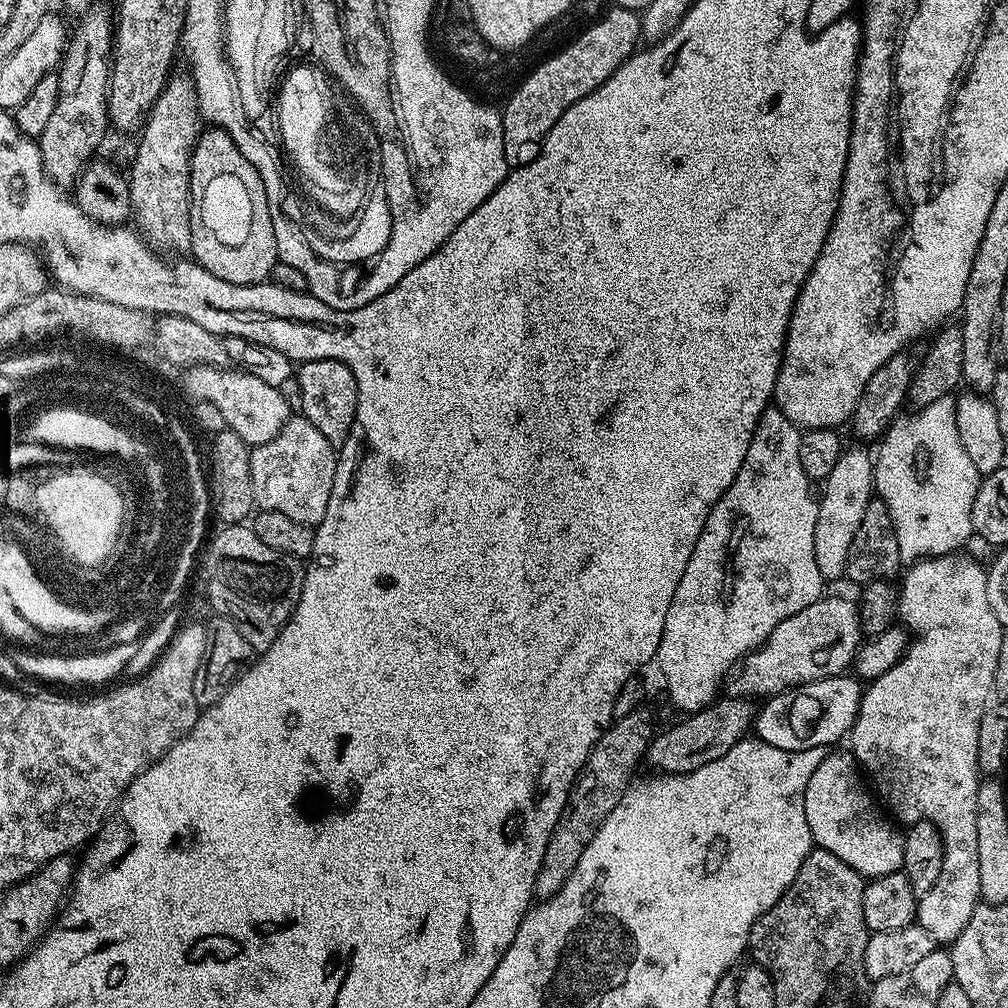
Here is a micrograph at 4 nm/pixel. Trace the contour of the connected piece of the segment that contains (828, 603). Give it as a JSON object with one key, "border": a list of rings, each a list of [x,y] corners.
{"border":[[[828,596],[825,600],[824,597],[818,598],[806,610],[798,610],[798,614],[790,614],[790,618],[778,622],[778,626],[774,626],[774,630],[761,642],[760,647],[753,648],[744,657],[738,671],[731,677],[731,695],[743,698],[755,698],[754,696],[767,698],[793,688],[800,688],[803,684],[809,684],[815,680],[843,676],[853,667],[853,660],[861,643],[862,633],[857,605],[853,601],[851,604],[850,601],[843,600],[840,596]]]}

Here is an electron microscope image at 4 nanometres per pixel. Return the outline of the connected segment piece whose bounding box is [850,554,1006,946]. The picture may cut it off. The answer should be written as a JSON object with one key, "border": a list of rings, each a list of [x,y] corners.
{"border":[[[962,555],[931,556],[928,559],[919,560],[912,564],[903,573],[903,576],[905,575],[904,585],[899,585],[898,588],[898,620],[911,633],[914,639],[909,643],[904,655],[900,657],[900,660],[897,661],[892,669],[886,670],[881,677],[871,681],[863,689],[860,697],[860,709],[850,733],[850,741],[852,740],[850,751],[856,757],[857,765],[870,777],[870,784],[874,789],[875,795],[883,801],[886,808],[886,803],[888,803],[889,809],[887,808],[887,811],[901,825],[911,826],[925,820],[940,832],[940,841],[944,844],[942,870],[938,874],[936,881],[930,886],[930,890],[926,890],[926,894],[919,897],[915,918],[915,923],[920,924],[922,930],[926,930],[926,934],[930,934],[930,938],[940,946],[950,946],[956,941],[958,936],[962,934],[962,930],[966,930],[966,922],[970,922],[970,914],[974,914],[977,904],[981,903],[980,883],[978,882],[978,790],[982,780],[978,775],[980,766],[978,762],[978,730],[980,729],[982,718],[986,714],[987,708],[984,707],[988,704],[988,695],[993,695],[994,692],[998,650],[1002,650],[1002,638],[1006,635],[1006,629],[1000,625],[998,618],[994,618],[994,610],[990,610],[990,598],[986,598],[988,573],[985,565],[983,563],[980,565],[978,561]]]}

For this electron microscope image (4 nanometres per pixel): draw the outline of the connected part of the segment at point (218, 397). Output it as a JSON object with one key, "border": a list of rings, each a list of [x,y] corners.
{"border":[[[197,364],[189,367],[185,374],[182,388],[185,393],[195,397],[207,396],[218,406],[227,430],[238,434],[250,446],[270,442],[270,438],[284,429],[284,424],[290,419],[288,400],[281,389],[266,386],[262,378],[254,378],[254,374],[243,370],[231,370],[227,367],[211,368],[208,364]]]}

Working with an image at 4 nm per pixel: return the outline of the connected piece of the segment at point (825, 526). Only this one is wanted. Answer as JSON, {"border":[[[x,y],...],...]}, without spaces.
{"border":[[[845,447],[841,451],[838,462],[834,462],[834,470],[822,481],[824,497],[818,500],[818,518],[814,526],[814,558],[811,563],[814,571],[822,576],[825,582],[832,582],[845,575],[848,567],[848,551],[850,542],[854,542],[854,534],[858,534],[858,526],[862,526],[862,514],[866,514],[866,506],[874,499],[876,470],[873,457],[864,448]]]}

